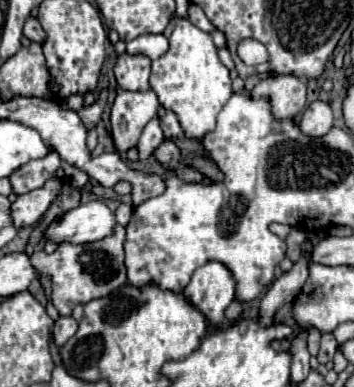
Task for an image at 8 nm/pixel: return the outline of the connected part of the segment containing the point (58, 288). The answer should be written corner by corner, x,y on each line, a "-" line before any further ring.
116,225
114,233
110,237
104,237
94,243
86,245
72,245
72,243
60,243
54,253
46,251
34,251
32,265
52,265
50,277
52,277
52,305
60,315
72,315
74,305
88,303
98,297
110,295
114,289
126,283
126,267
124,267
124,239
126,229
122,225

